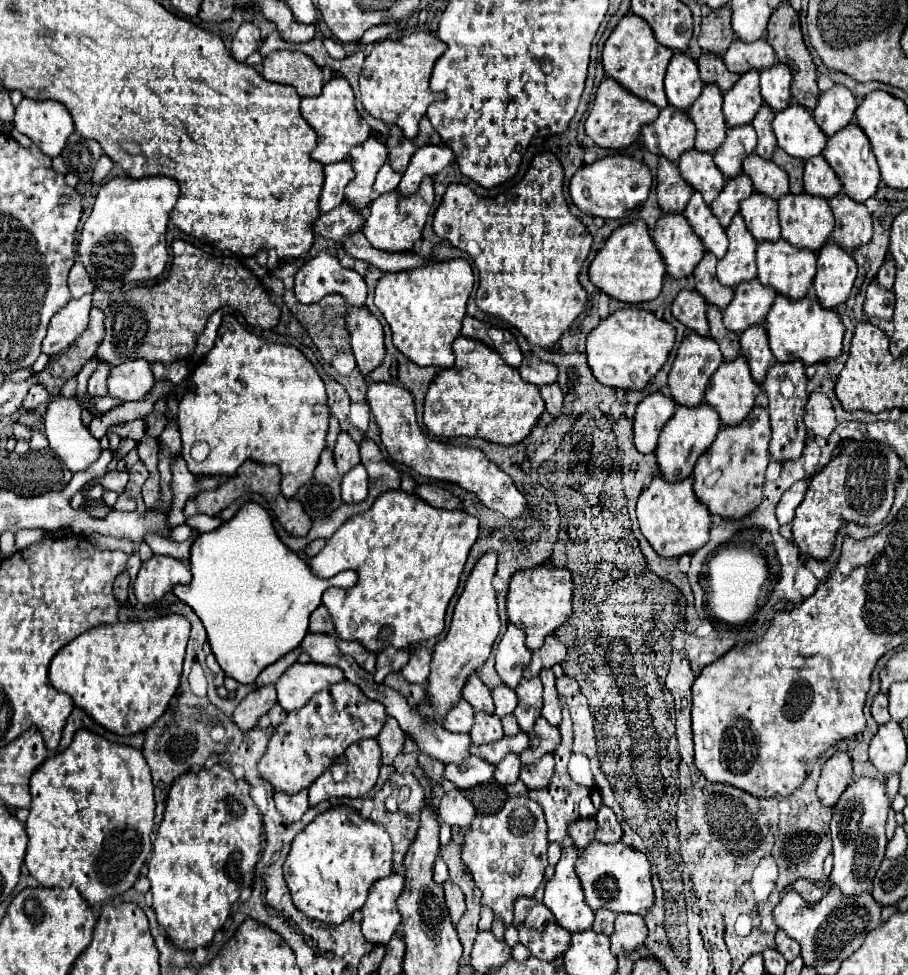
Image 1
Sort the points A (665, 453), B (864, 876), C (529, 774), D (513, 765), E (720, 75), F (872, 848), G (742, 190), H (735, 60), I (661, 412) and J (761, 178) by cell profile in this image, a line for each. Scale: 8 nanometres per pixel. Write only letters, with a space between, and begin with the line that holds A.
A
B F
C
D
E
G
H
I
J

